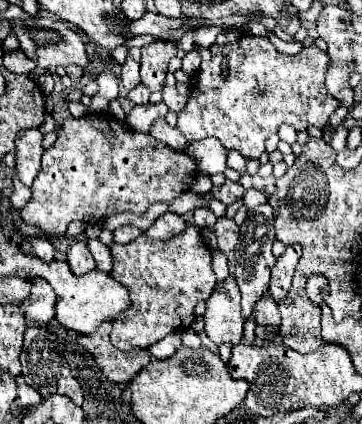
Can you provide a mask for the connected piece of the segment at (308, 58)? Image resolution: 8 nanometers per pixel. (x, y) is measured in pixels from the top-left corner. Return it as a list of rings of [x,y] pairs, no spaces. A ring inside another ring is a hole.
[[[242,33],[236,43],[210,47],[212,59],[202,61],[192,95],[178,113],[178,129],[186,141],[216,137],[226,149],[236,149],[246,159],[258,159],[264,143],[278,131],[282,123],[290,123],[296,131],[310,125],[324,127],[340,105],[324,87],[328,55],[316,45],[302,47],[298,55],[282,55],[268,37]],[[222,63],[228,63],[228,77],[222,77]]]

